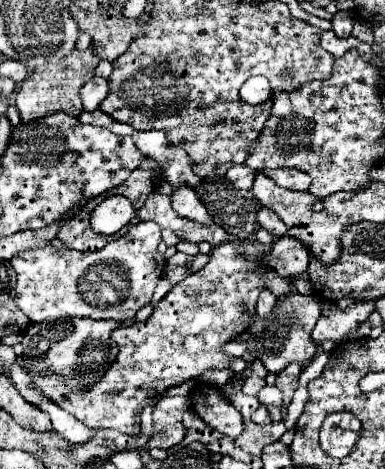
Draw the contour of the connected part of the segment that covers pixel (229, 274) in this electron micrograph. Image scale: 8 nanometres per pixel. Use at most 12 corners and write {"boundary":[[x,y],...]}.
{"boundary":[[258,240],[214,246],[146,322],[114,330],[98,382],[42,390],[90,428],[134,434],[138,410],[206,370],[292,282]]}

